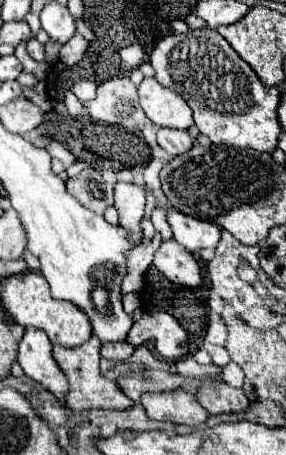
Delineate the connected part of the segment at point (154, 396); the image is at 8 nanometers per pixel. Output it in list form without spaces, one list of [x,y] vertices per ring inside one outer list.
[[[185,390],[175,392],[145,392],[143,406],[153,420],[169,420],[175,424],[199,426],[205,424],[209,412],[197,402],[197,398]]]

